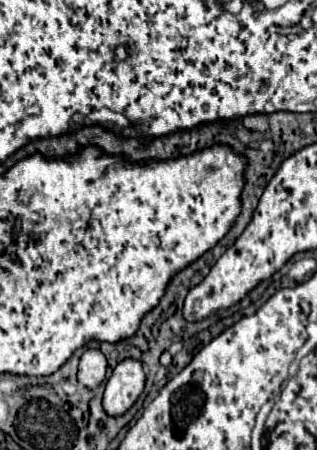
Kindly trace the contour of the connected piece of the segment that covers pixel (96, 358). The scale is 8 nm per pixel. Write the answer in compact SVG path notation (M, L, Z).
M88 349L80 357L78 383L86 389L96 389L106 379L106 357L98 349Z

